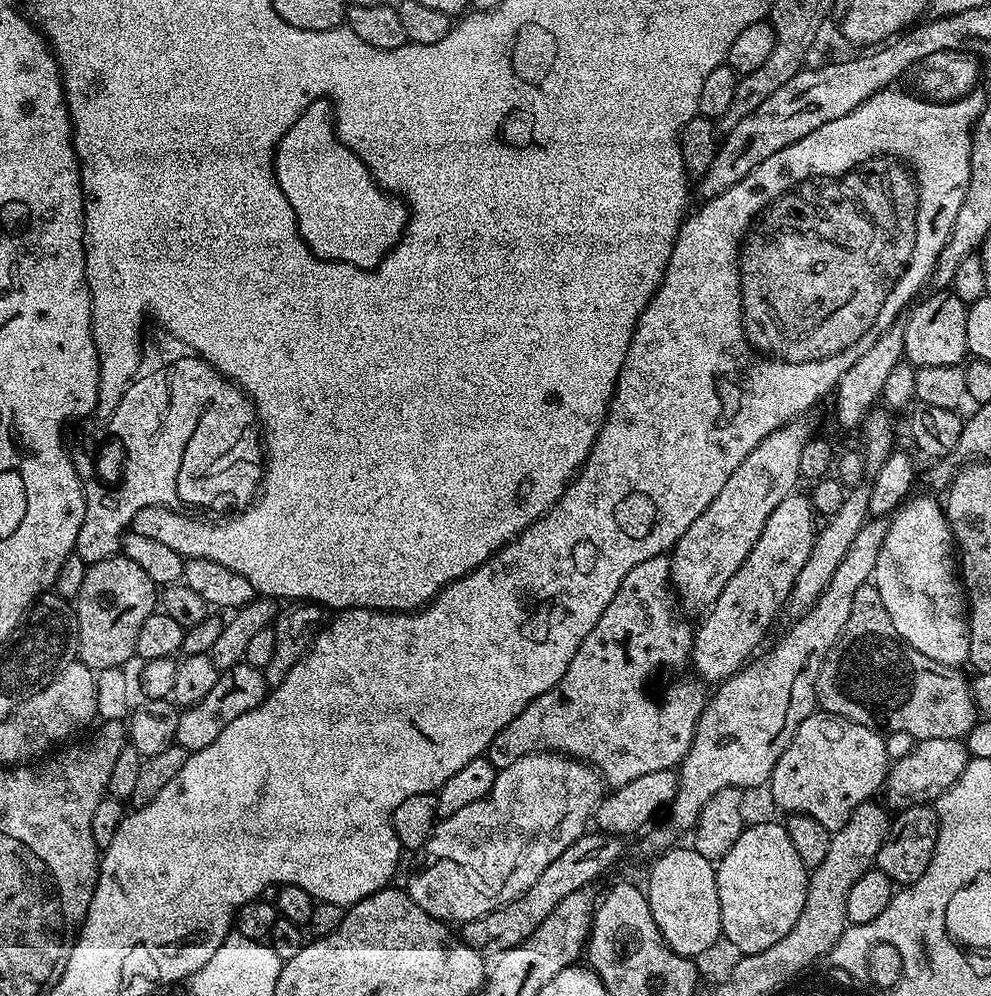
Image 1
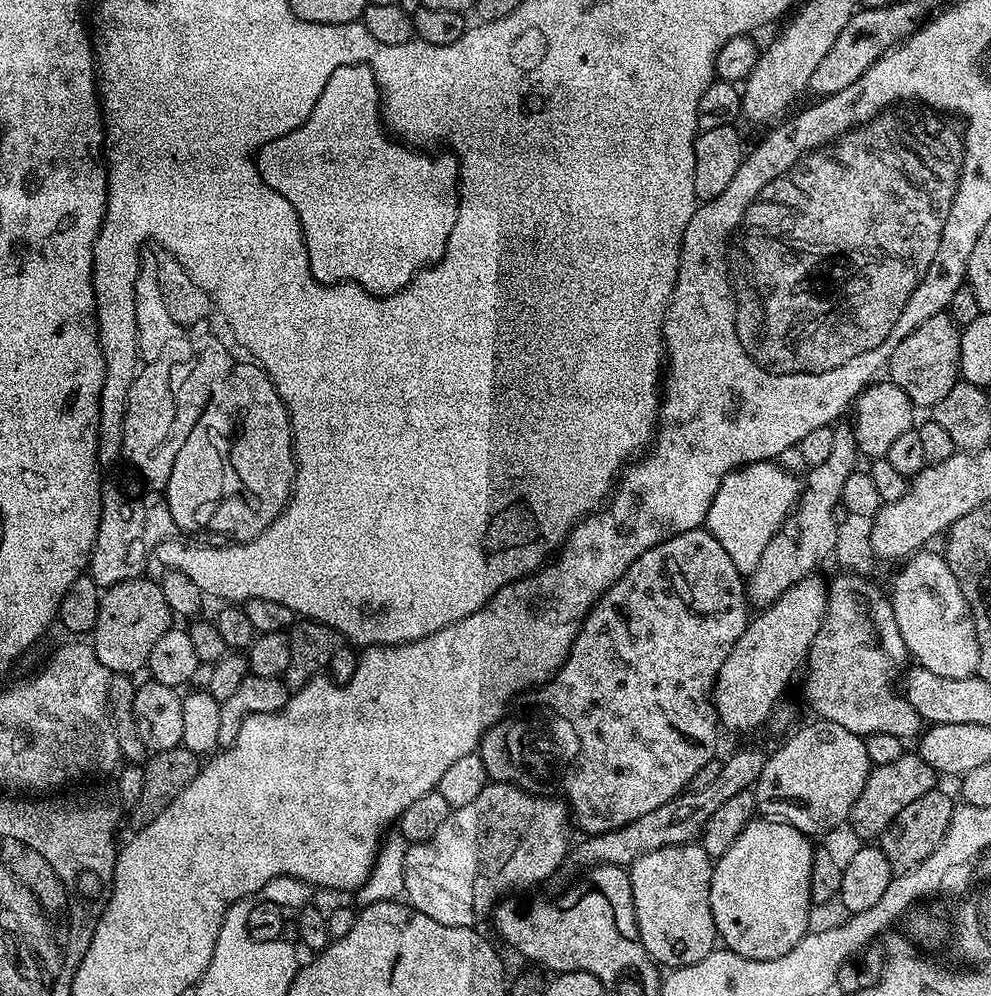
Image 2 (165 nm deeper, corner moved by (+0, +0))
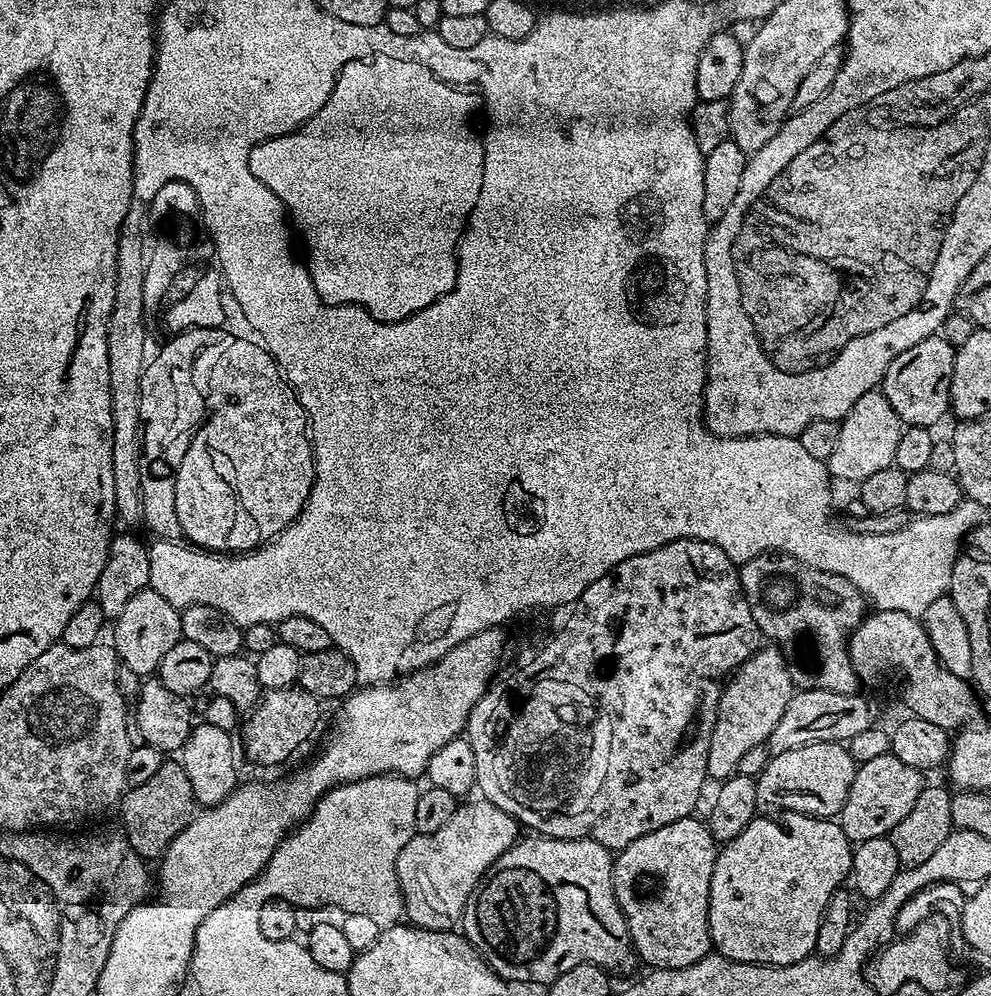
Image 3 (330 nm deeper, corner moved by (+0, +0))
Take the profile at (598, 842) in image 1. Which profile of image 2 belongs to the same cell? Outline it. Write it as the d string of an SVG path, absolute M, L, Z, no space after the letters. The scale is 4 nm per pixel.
M744 748L732 757L725 759L721 766L721 774L715 779L712 786L704 790L688 790L666 802L666 806L658 806L658 810L650 810L650 814L642 814L634 822L618 830L603 832L597 836L585 835L580 845L573 847L566 857L567 867L587 870L598 864L619 864L630 866L642 854L650 854L654 850L662 850L666 846L678 846L699 841L702 829L710 817L726 803L734 794L749 791L755 785L757 778L764 769L765 753L760 753L756 748Z

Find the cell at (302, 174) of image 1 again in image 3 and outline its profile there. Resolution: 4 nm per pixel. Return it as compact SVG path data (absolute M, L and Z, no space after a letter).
M376 59L370 64L351 64L344 69L336 85L329 90L324 104L314 114L314 118L304 120L301 128L293 127L285 136L275 136L255 144L250 150L250 174L266 186L284 203L284 211L290 217L295 231L304 239L308 247L306 263L308 273L312 275L314 290L318 290L321 301L326 304L357 304L375 318L387 324L410 318L418 310L430 306L457 287L458 284L458 245L468 223L468 215L478 202L482 190L482 166L484 165L484 141L478 135L477 125L469 119L475 111L476 99L444 85L436 83L424 68L416 64L400 63L399 60Z

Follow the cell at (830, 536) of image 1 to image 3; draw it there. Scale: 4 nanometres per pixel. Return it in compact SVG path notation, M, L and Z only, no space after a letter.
M761 646L727 677L720 693L716 725L710 734L708 775L713 781L723 782L737 774L745 754L764 744L774 726L778 726L778 718L782 718L782 710L786 710L794 691L792 669L780 652L783 651L776 646Z

